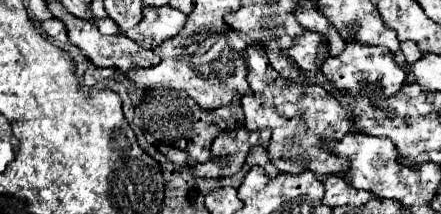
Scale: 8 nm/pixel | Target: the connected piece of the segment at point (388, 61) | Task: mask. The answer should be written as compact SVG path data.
M348 41L346 49L344 49L344 53L340 53L340 57L328 57L328 61L324 61L322 73L334 83L336 89L348 89L348 91L356 93L360 87L360 79L370 79L370 81L380 81L384 87L388 87L388 93L384 93L384 95L392 95L406 81L406 71L392 59L394 57L388 57L388 53L384 53L384 49L380 49L380 47L370 47L370 45L360 45L360 43Z

